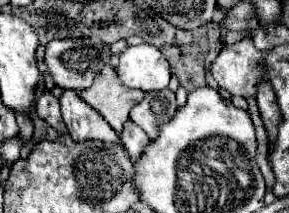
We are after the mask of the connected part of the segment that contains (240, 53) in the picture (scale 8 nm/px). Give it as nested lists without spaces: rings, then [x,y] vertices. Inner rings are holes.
[[[241,40],[235,44],[227,44],[217,60],[211,66],[211,74],[219,88],[237,96],[255,96],[257,80],[261,66],[257,60],[263,58],[263,52],[253,46],[251,40]]]

